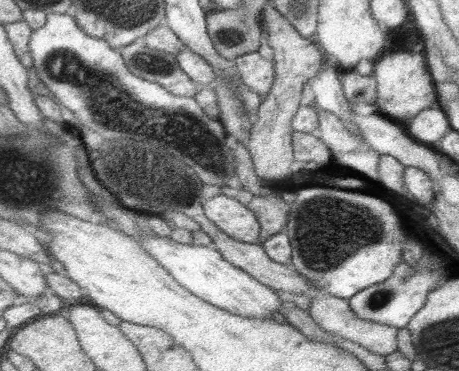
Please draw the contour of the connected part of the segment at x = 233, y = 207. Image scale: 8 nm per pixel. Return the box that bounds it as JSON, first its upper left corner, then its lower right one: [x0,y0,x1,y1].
[202,195,260,243]

